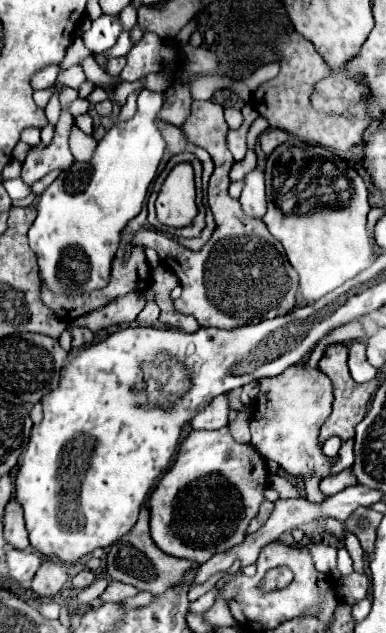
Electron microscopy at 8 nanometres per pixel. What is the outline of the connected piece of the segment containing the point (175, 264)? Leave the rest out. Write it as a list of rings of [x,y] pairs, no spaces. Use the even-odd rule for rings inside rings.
[[[194,102],[192,116],[182,126],[182,132],[190,142],[208,150],[214,160],[214,174],[208,184],[208,206],[214,214],[216,230],[200,250],[188,250],[172,238],[148,228],[140,228],[134,236],[134,244],[154,248],[160,260],[174,270],[180,280],[182,296],[174,300],[174,306],[182,314],[190,314],[200,326],[236,328],[254,324],[262,318],[276,318],[288,314],[296,304],[298,274],[290,266],[282,244],[268,232],[262,218],[244,216],[240,202],[228,196],[228,170],[234,164],[232,154],[226,148],[228,124],[224,120],[224,108],[214,102]]]

